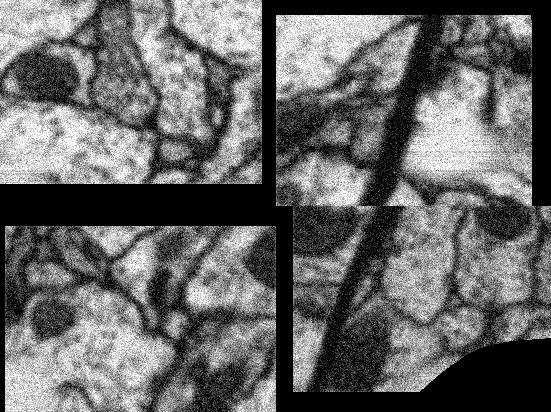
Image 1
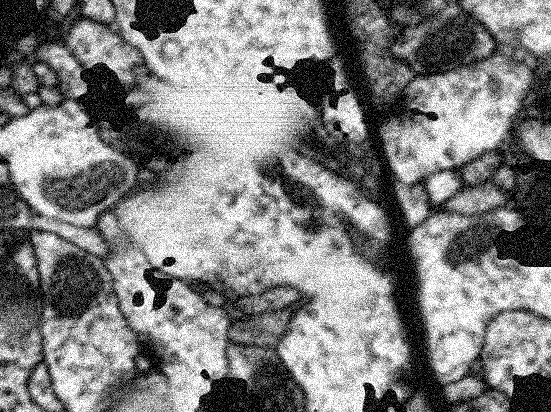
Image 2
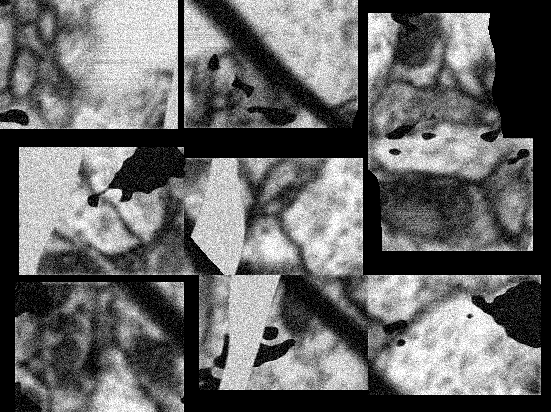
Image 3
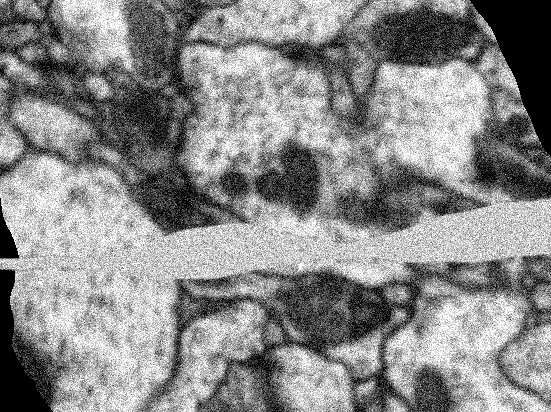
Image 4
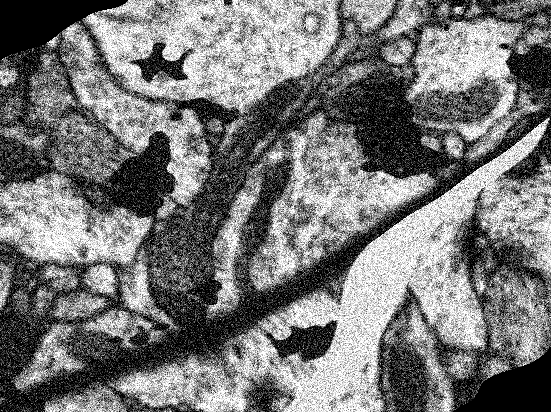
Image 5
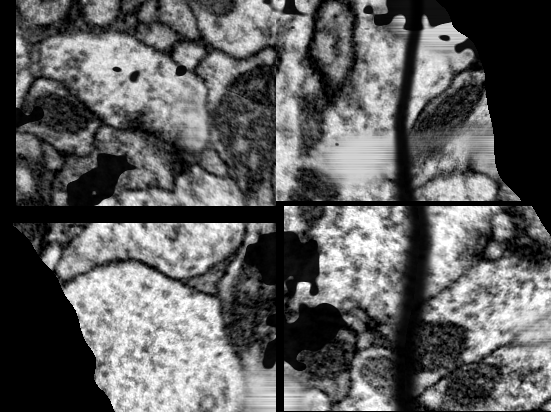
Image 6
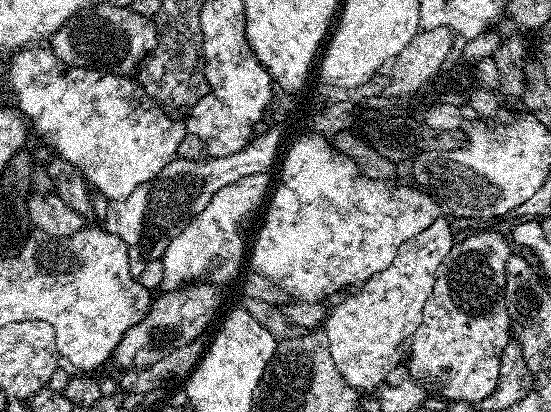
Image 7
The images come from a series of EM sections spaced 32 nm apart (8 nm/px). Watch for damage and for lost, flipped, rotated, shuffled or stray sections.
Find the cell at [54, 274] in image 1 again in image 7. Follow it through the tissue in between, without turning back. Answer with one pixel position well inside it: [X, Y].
[53, 216]

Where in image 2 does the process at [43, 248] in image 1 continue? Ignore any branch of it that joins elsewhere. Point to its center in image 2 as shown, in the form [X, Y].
[503, 176]

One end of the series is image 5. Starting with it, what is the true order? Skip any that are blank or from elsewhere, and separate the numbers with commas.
5, 2, 6, 4, 7, 3, 1

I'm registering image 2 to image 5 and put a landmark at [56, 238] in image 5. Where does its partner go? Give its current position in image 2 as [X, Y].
[467, 132]

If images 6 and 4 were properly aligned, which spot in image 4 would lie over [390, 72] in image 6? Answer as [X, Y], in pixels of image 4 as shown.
[438, 152]

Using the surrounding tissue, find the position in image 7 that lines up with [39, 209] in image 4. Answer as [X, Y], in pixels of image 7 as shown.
[376, 13]

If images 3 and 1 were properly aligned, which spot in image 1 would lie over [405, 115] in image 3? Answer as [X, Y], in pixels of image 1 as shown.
[126, 81]

